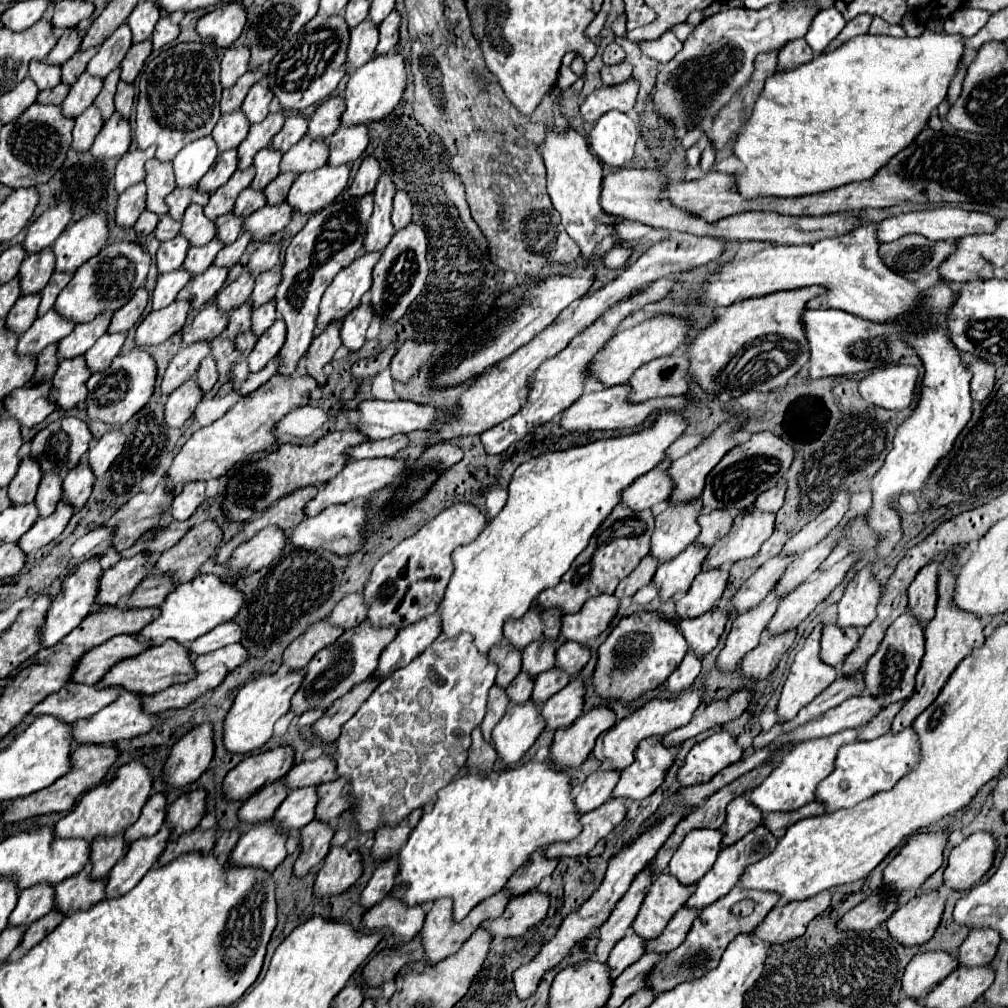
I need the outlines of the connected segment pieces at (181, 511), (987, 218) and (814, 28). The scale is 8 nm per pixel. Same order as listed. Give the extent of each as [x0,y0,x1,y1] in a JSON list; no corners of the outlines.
[[170,482,206,520],[878,206,1000,242],[806,8,846,54]]

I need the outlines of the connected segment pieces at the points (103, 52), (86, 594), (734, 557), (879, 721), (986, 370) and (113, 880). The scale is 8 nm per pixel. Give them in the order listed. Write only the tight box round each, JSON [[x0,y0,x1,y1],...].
[[86,24,132,78],[42,556,102,646],[702,512,774,570],[858,700,906,740],[970,362,994,402],[106,824,170,900]]

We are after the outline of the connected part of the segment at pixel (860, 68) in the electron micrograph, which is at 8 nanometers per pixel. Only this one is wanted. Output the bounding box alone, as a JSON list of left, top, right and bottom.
[734,28,964,198]

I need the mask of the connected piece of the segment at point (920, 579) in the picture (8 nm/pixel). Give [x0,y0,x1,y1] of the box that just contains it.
[908,562,938,622]

